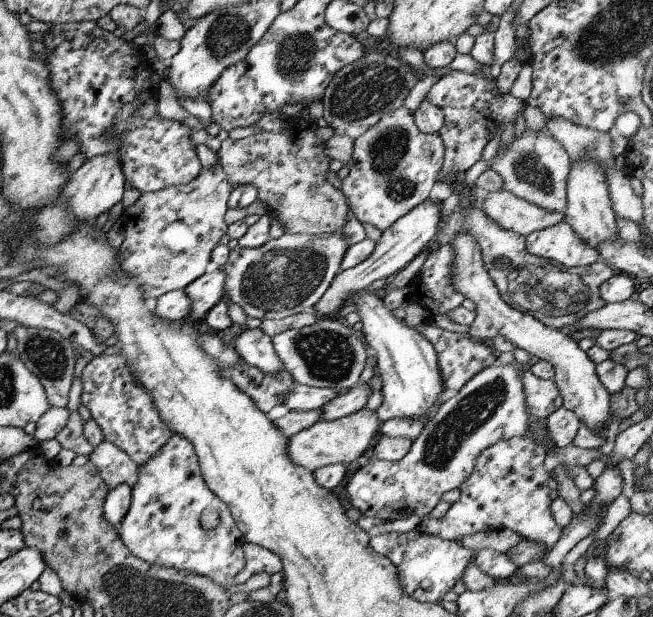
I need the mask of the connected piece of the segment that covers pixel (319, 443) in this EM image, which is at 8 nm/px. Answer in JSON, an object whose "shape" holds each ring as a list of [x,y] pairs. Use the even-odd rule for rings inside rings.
{"shape":[[[364,409],[342,418],[318,421],[288,439],[287,456],[293,464],[311,471],[331,464],[350,466],[368,448],[371,440],[379,433],[381,424],[377,412]]]}

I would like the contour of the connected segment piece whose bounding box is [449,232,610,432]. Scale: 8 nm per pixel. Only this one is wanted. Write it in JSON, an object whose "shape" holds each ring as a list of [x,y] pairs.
{"shape":[[[459,232],[453,240],[449,243],[451,252],[455,256],[453,262],[455,266],[451,266],[451,286],[461,292],[461,296],[465,296],[465,299],[471,300],[475,304],[475,318],[472,324],[467,326],[466,335],[474,341],[481,341],[489,343],[489,340],[494,336],[503,336],[506,341],[509,341],[511,345],[516,348],[525,350],[529,357],[536,356],[540,360],[549,362],[549,365],[553,366],[554,376],[552,380],[557,384],[557,390],[559,390],[559,396],[561,396],[561,407],[570,411],[580,422],[583,422],[589,430],[601,430],[601,426],[605,426],[605,418],[609,414],[609,394],[599,382],[596,372],[595,364],[587,358],[585,352],[579,349],[577,342],[572,340],[568,334],[559,331],[557,328],[547,328],[543,326],[541,322],[534,320],[529,314],[518,312],[517,310],[510,308],[500,298],[499,292],[493,283],[493,280],[488,276],[485,268],[483,268],[483,262],[481,260],[479,246],[475,244],[473,236],[469,236],[467,232]]]}

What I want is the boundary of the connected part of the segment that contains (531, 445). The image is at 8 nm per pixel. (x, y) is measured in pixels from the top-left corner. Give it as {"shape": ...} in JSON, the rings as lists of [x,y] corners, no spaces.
{"shape":[[[512,437],[508,440],[499,440],[492,446],[485,448],[479,452],[479,456],[475,458],[475,464],[471,474],[461,480],[459,488],[459,498],[450,504],[449,509],[443,518],[423,518],[417,524],[416,528],[423,534],[429,536],[439,536],[443,540],[459,541],[463,536],[475,534],[475,532],[483,532],[485,530],[511,530],[517,536],[525,538],[528,542],[537,542],[545,548],[545,553],[549,552],[553,544],[560,538],[562,528],[555,524],[550,512],[551,490],[547,488],[547,482],[554,479],[553,472],[543,469],[543,461],[545,460],[545,448],[541,444],[535,444],[531,438]]]}

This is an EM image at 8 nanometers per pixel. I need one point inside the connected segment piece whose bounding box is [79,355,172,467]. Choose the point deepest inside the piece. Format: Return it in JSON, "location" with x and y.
{"location":[122,410]}

